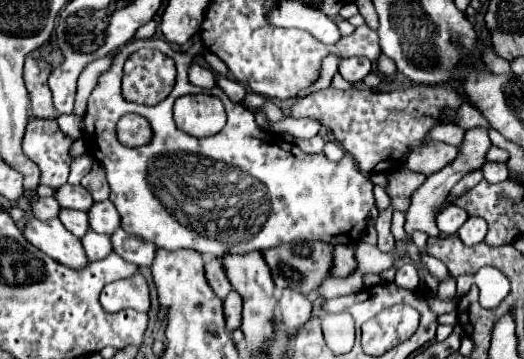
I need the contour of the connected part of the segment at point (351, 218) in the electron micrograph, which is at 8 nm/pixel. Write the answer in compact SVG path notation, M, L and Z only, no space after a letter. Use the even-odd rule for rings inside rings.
M160 38L134 40L118 50L110 70L106 70L98 78L88 98L88 108L84 114L84 142L90 154L106 168L106 178L110 184L110 202L116 206L120 214L120 228L126 230L128 234L150 240L160 248L168 248L168 250L194 248L202 254L212 254L212 256L222 256L228 252L240 254L240 252L252 252L252 250L268 250L294 240L320 240L332 246L356 244L360 236L364 236L364 230L368 226L368 214L374 206L374 196L372 196L374 186L366 178L366 174L362 174L356 168L356 162L352 162L352 156L346 154L342 160L330 162L324 158L324 154L304 154L294 142L284 140L284 136L276 136L262 130L256 124L254 114L248 112L242 104L230 102L228 96L218 86L210 90L210 94L218 96L224 102L226 114L228 114L226 126L218 134L208 138L194 138L184 134L172 122L172 102L184 94L206 92L190 84L188 80L190 64L192 64L192 56L188 52L174 50L166 40L160 40ZM140 48L156 48L164 52L176 62L176 68L178 68L178 84L168 94L168 98L156 106L132 104L132 102L126 102L120 94L122 64L132 52ZM124 114L138 114L150 122L152 138L148 144L130 148L118 140L116 124Z

